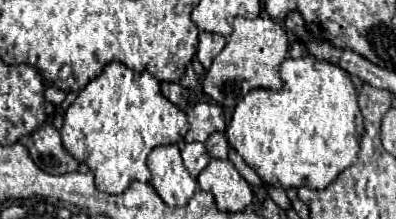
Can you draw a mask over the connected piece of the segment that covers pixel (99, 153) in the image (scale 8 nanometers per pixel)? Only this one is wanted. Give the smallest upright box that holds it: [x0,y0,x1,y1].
[60,62,188,194]

